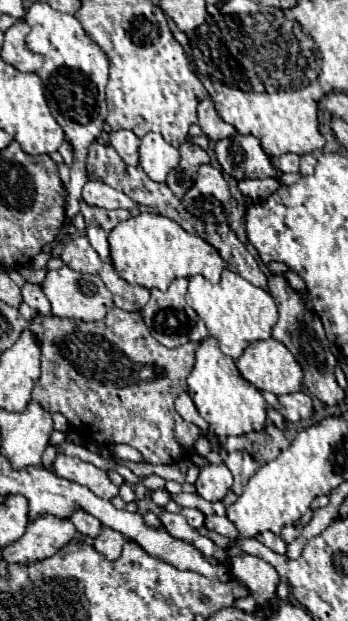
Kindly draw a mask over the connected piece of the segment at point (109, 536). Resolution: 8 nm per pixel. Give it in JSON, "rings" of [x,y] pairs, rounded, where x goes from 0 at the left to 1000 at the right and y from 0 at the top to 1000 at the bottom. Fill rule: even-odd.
{"rings":[[[296,847],[290,857],[284,857],[284,863],[273,866],[273,882],[290,892],[302,892],[313,902],[336,902],[348,895],[353,873],[359,873],[359,863],[353,860],[342,860],[342,857]]]}

